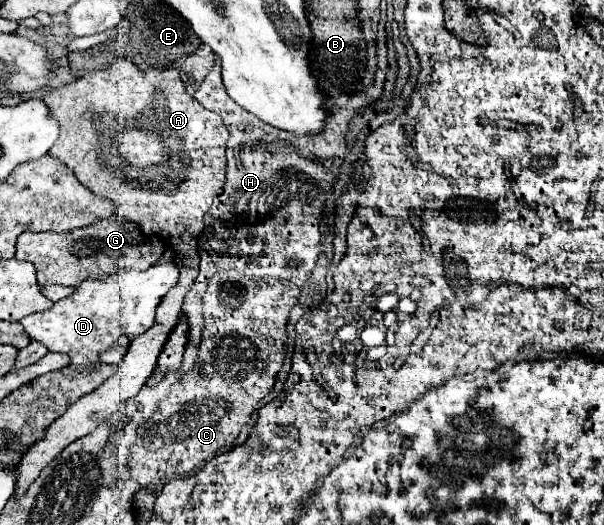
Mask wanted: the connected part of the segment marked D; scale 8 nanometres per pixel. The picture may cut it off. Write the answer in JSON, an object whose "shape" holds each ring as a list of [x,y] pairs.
{"shape":[[[174,260],[142,272],[122,270],[96,280],[88,278],[76,286],[74,294],[54,302],[48,312],[24,316],[20,324],[32,340],[42,342],[50,352],[68,354],[72,368],[94,370],[100,364],[100,352],[116,346],[120,336],[140,336],[154,324],[156,306],[176,282],[178,266]]]}

